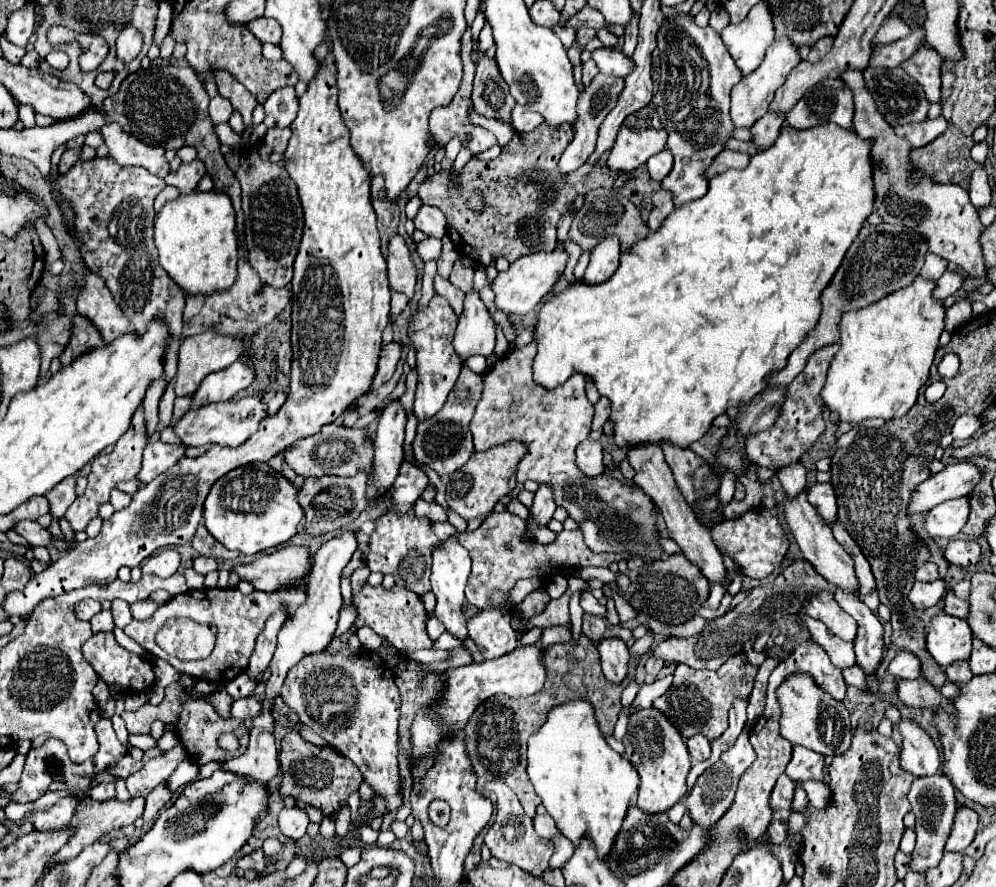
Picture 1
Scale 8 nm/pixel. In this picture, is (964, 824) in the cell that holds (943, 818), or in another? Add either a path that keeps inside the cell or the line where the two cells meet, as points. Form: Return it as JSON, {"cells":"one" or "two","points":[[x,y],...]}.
{"cells":"two","points":[[945,851],[945,845],[948,841],[948,838],[950,837],[954,825],[954,820],[959,810],[959,805]]}

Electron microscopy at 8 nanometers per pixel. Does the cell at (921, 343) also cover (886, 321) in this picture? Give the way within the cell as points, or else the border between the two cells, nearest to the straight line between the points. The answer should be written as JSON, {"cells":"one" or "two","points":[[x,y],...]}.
{"cells":"one","points":[[904,327]]}

